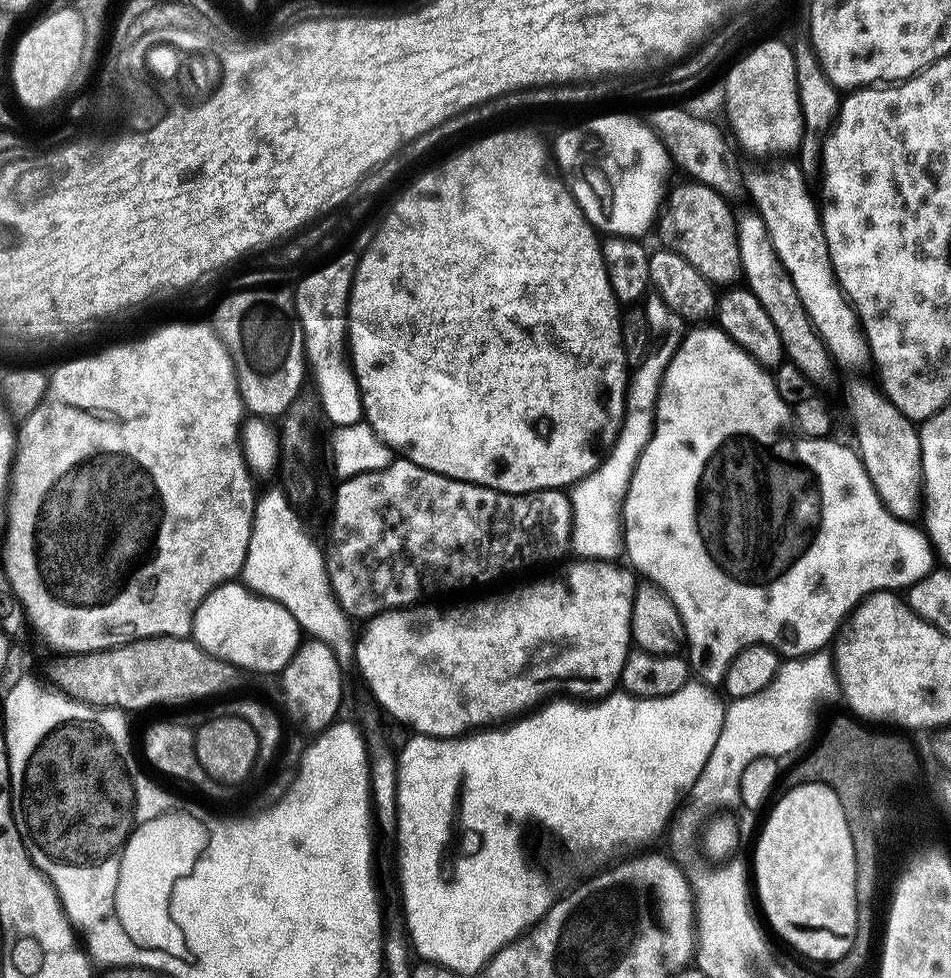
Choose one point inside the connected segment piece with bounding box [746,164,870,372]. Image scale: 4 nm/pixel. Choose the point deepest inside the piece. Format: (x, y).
(794, 222)

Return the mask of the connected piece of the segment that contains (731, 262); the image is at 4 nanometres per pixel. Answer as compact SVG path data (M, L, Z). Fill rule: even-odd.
M695 182L687 183L673 198L672 195L670 198L670 204L671 200L673 204L672 228L676 231L675 251L679 252L682 258L686 258L686 262L690 262L690 266L694 266L694 270L698 270L698 274L702 274L709 284L713 286L719 286L719 284L728 284L724 286L735 285L742 276L738 246L739 232L736 229L737 213L732 213L733 205L714 190L710 190L710 186Z

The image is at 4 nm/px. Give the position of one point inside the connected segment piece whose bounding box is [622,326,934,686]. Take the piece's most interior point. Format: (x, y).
(758, 535)

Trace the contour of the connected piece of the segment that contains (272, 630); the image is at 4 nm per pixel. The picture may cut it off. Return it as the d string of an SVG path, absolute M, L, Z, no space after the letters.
M229 582L221 588L212 589L212 593L198 606L192 623L192 636L210 655L236 665L237 669L253 668L256 672L276 672L276 674L283 673L284 667L288 665L290 658L300 649L302 643L300 624L290 614L290 610L272 600L265 600L263 596L257 596L254 592L249 592L240 582Z

